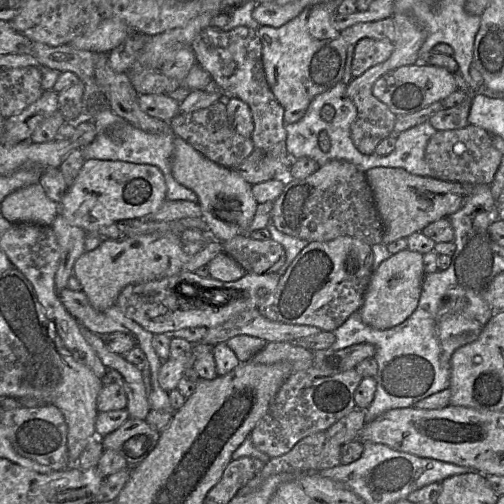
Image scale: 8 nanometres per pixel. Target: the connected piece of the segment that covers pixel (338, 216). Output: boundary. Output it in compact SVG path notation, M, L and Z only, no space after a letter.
M331 160L304 179L286 178L282 193L273 203L271 223L278 231L307 242L350 236L372 246L382 243L384 234L365 172L345 160Z

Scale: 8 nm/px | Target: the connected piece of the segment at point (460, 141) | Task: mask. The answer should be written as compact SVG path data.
M471 124L461 129L437 131L429 139L425 148L425 160L431 169L431 177L463 184L490 185L503 159L503 155L493 144L492 136L493 135L484 128Z

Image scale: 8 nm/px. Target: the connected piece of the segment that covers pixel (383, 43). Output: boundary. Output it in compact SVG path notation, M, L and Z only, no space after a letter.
M361 39L354 50L352 77L359 77L368 69L386 61L393 51L394 43L388 40Z

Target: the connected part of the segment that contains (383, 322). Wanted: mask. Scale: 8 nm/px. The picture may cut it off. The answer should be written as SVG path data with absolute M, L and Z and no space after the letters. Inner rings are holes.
M405 249L391 254L373 270L359 309L363 323L375 329L389 329L404 322L415 311L425 276L423 256L419 252Z

